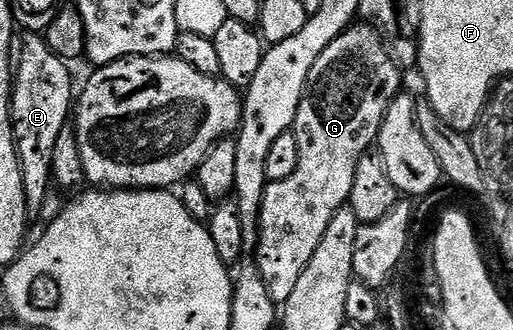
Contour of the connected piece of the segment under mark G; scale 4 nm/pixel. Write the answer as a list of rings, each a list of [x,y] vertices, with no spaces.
[[[363,21],[330,41],[330,45],[322,49],[322,57],[314,61],[314,69],[310,69],[294,124],[294,134],[298,141],[298,169],[294,169],[286,181],[274,181],[265,189],[258,224],[258,242],[254,247],[254,265],[277,305],[284,304],[286,297],[290,297],[298,277],[302,277],[302,269],[306,269],[310,257],[314,257],[314,249],[318,249],[334,213],[346,206],[350,189],[354,189],[358,161],[373,150],[380,137],[386,109],[401,94],[400,75],[402,69],[388,50],[384,36]]]

